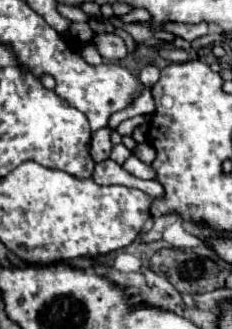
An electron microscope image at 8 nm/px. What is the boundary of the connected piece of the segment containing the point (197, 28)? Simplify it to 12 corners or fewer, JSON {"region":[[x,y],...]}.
{"region":[[166,23],[166,31],[194,41],[208,33],[208,23]]}

